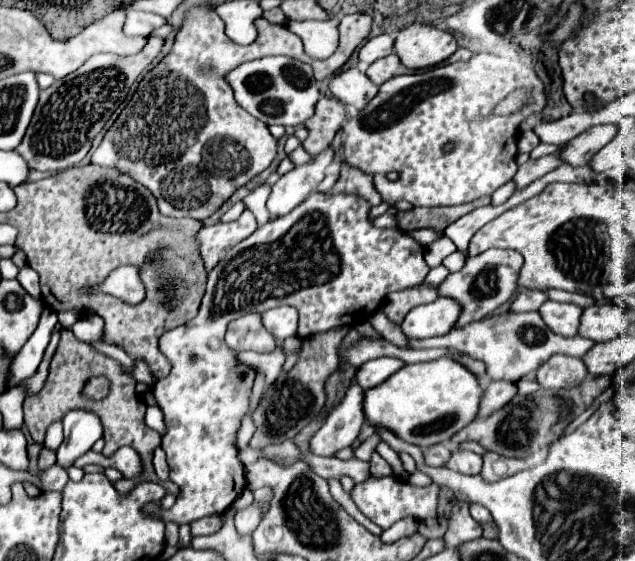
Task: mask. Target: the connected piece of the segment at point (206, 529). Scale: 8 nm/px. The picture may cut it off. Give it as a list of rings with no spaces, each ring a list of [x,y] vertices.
[[[204,516],[200,520],[194,520],[190,524],[190,528],[192,528],[192,538],[210,536],[210,534],[216,534],[222,528],[222,520],[220,520],[220,516]]]

